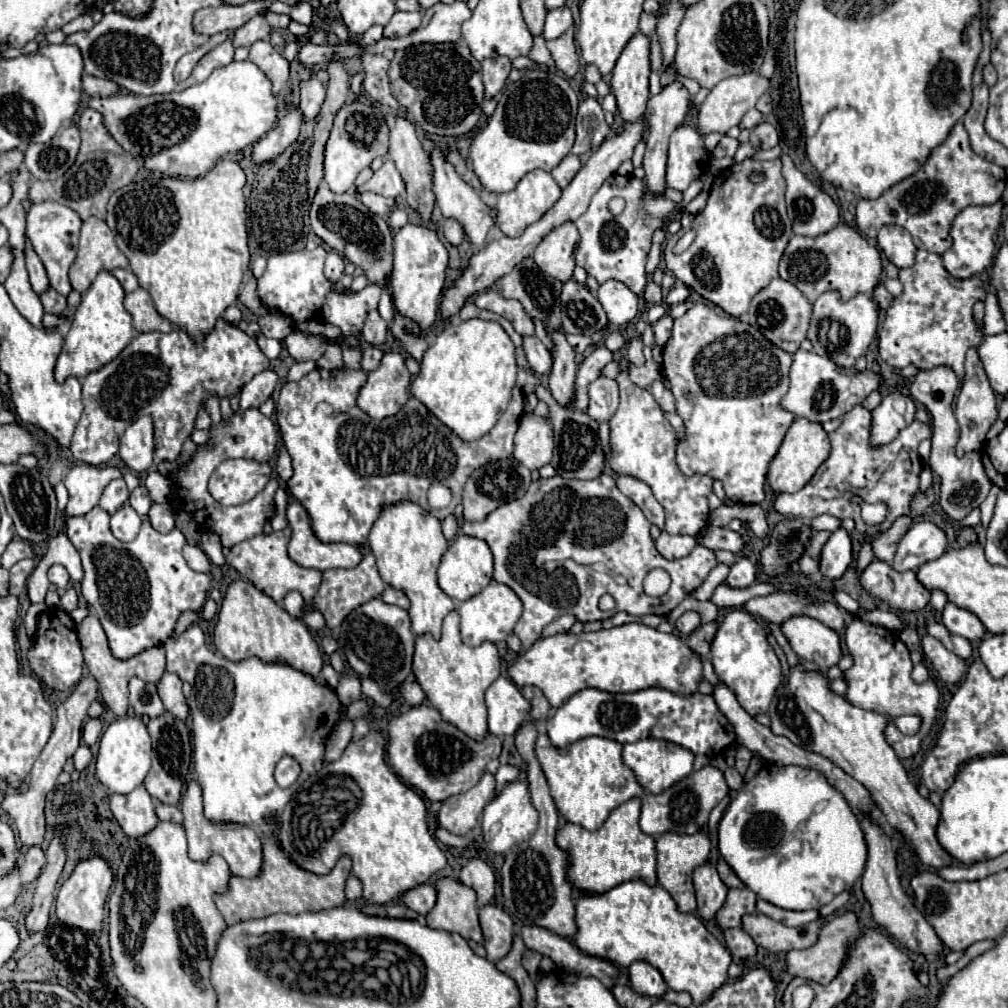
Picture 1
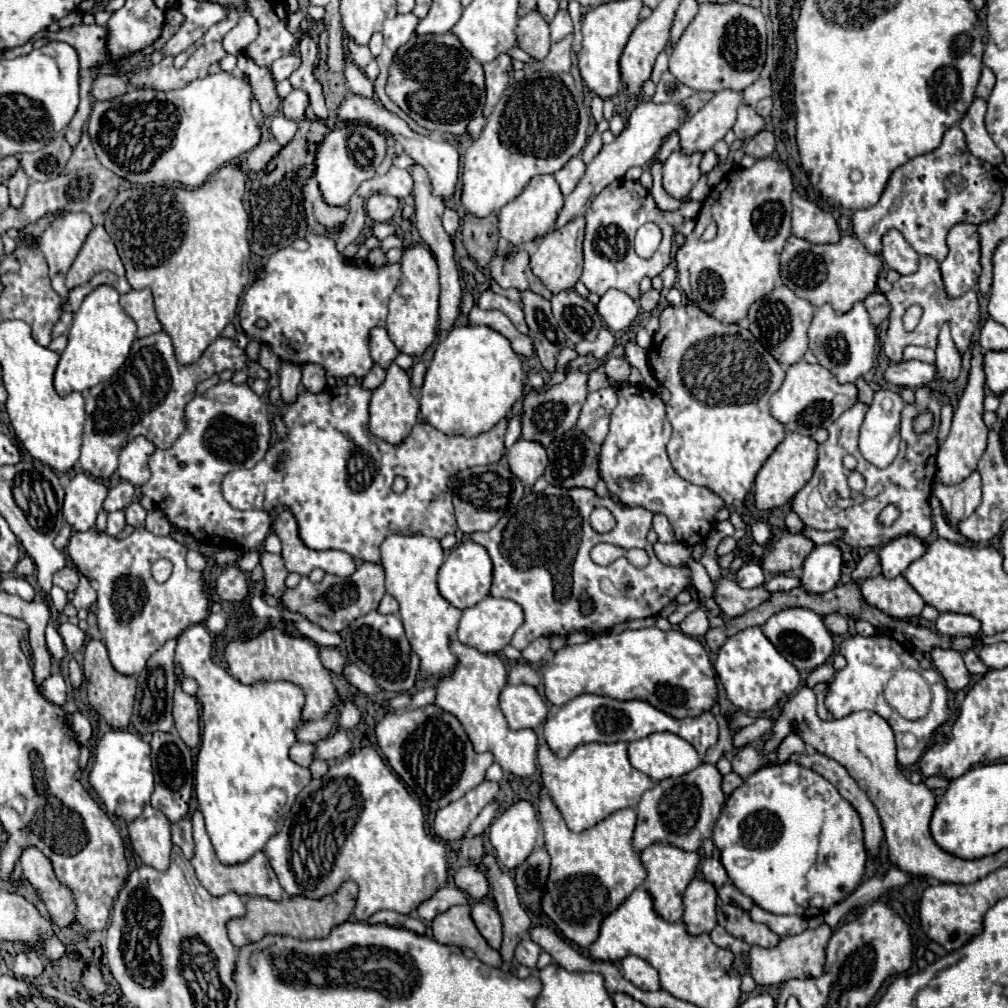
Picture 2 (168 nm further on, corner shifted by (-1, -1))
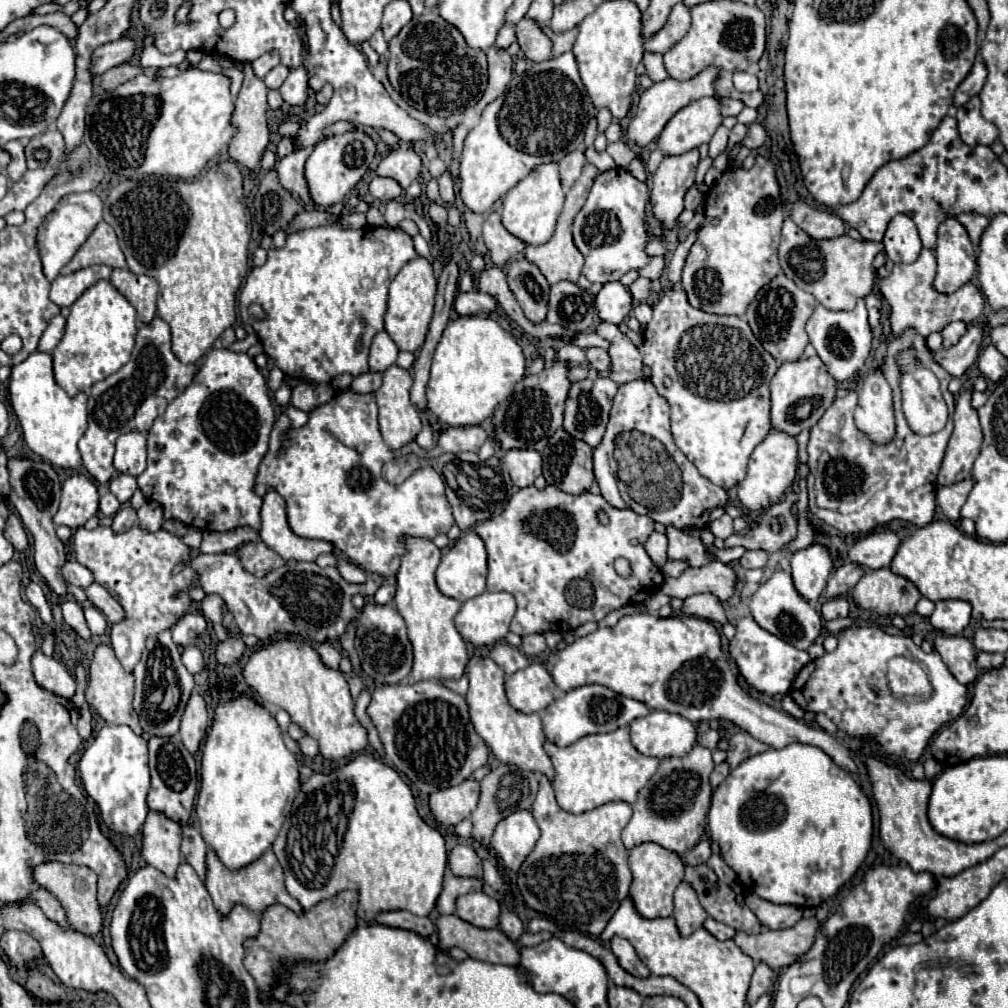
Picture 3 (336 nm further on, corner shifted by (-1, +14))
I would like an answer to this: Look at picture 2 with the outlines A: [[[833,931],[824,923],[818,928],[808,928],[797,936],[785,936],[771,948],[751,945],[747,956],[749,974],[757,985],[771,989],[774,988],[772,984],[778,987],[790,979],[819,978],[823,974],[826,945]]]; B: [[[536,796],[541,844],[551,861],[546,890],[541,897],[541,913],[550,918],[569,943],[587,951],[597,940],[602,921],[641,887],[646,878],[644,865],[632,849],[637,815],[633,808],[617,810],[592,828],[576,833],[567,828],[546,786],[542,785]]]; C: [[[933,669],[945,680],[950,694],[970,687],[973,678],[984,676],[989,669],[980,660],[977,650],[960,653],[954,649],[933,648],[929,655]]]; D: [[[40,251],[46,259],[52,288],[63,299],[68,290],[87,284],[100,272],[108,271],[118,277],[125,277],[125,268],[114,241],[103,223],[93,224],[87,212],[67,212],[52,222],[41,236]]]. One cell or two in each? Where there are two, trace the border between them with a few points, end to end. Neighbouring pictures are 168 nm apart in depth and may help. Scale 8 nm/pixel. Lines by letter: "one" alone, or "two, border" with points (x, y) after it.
A: one
B: one
C: two, border (963, 653), (962, 658), (965, 668), (972, 678)
D: two, border (94, 224), (67, 270), (64, 285), (68, 289)

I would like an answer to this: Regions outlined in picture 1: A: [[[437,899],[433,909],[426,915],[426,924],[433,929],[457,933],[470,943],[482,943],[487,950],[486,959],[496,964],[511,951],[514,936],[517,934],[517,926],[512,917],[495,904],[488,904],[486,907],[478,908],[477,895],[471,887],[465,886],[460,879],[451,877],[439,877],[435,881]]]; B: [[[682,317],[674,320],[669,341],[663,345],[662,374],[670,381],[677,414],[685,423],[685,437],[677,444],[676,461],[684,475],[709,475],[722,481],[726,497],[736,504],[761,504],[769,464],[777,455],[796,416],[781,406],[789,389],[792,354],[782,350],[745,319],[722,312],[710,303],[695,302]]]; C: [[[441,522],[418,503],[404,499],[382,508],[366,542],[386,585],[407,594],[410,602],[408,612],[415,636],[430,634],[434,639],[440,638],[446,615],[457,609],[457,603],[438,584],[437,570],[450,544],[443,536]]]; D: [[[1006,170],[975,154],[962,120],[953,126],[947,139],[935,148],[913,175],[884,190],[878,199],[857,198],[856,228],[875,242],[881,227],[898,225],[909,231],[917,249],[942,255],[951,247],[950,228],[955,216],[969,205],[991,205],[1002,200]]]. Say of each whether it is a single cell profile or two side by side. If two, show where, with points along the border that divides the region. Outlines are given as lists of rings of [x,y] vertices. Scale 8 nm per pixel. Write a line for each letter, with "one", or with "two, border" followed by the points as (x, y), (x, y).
A: two, border (478, 908), (479, 925), (482, 942)
B: one
C: one
D: one

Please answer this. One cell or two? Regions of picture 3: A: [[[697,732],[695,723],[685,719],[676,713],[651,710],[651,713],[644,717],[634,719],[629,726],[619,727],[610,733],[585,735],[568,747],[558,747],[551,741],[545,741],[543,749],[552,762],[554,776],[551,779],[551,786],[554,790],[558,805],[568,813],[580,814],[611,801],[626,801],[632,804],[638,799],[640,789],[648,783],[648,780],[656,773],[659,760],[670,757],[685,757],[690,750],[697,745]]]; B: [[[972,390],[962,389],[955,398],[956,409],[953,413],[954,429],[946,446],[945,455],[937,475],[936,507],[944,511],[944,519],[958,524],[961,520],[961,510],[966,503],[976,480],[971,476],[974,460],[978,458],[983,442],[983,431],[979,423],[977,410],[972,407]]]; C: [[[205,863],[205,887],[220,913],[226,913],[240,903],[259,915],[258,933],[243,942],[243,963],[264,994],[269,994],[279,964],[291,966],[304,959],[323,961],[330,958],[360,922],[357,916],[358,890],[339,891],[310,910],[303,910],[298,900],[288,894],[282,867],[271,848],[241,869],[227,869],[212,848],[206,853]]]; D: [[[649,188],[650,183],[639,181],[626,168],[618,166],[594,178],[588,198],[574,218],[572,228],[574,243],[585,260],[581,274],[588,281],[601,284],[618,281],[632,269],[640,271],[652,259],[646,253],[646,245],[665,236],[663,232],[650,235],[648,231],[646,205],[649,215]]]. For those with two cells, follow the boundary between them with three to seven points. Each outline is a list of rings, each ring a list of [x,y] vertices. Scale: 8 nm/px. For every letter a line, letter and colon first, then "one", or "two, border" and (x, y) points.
A: two, border (629, 726), (628, 733), (633, 746), (639, 752), (655, 756), (659, 759)
B: two, border (971, 476), (952, 484), (936, 484)
C: two, border (302, 910), (296, 912), (285, 904), (275, 901), (269, 904), (260, 913), (260, 916)
D: one

